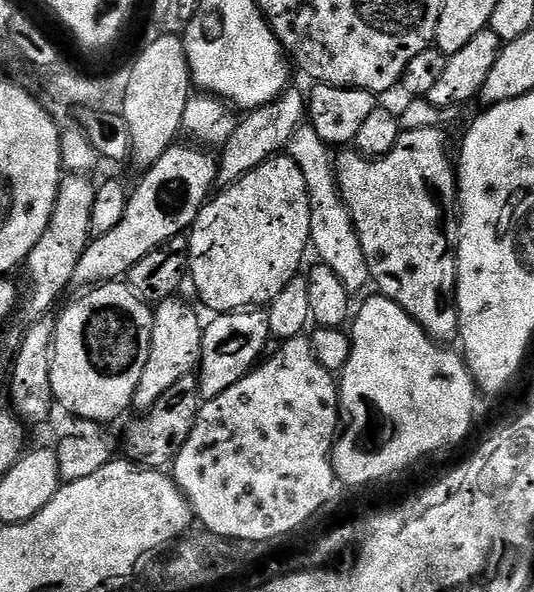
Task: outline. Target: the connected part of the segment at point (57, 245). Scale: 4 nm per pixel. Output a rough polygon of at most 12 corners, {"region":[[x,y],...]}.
{"region":[[62,176],[29,252],[23,313],[49,315],[91,240],[98,186]]}

